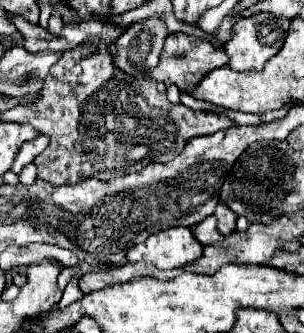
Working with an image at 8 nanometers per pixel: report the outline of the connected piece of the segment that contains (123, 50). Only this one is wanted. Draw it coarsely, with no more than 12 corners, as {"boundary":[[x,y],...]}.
{"boundary":[[155,16],[127,26],[115,66],[131,76],[159,64],[171,32]]}

